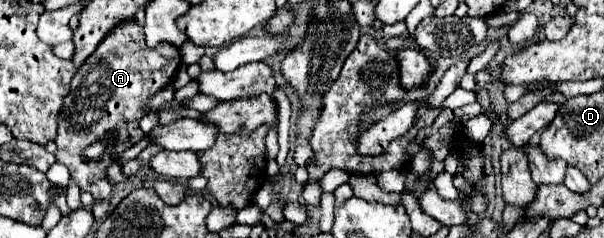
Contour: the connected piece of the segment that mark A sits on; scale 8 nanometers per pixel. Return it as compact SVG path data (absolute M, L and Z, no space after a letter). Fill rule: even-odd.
M122 23L118 25L112 33L108 33L108 37L98 45L98 49L86 59L86 63L78 69L78 73L74 75L72 79L72 89L70 93L66 95L64 99L64 107L60 111L60 125L58 125L58 137L56 137L56 145L58 145L58 151L56 151L56 159L60 163L64 163L68 169L70 169L70 175L72 179L76 179L76 183L80 185L82 191L90 191L94 195L96 201L100 199L108 199L110 197L110 191L112 191L112 185L108 183L104 171L108 165L112 165L112 157L120 151L126 151L130 149L134 143L138 143L142 139L142 129L138 127L138 119L144 117L142 113L142 107L144 103L160 89L164 89L172 79L174 79L174 73L178 71L180 67L180 51L174 47L174 45L168 45L168 43L162 43L158 45L156 49L148 49L146 43L144 43L144 31L138 23ZM104 95L106 97L106 103L102 105L100 111L96 111L96 99ZM96 141L102 141L106 145L104 149L104 155L98 157L98 159L86 159L82 155L82 151L96 143Z

